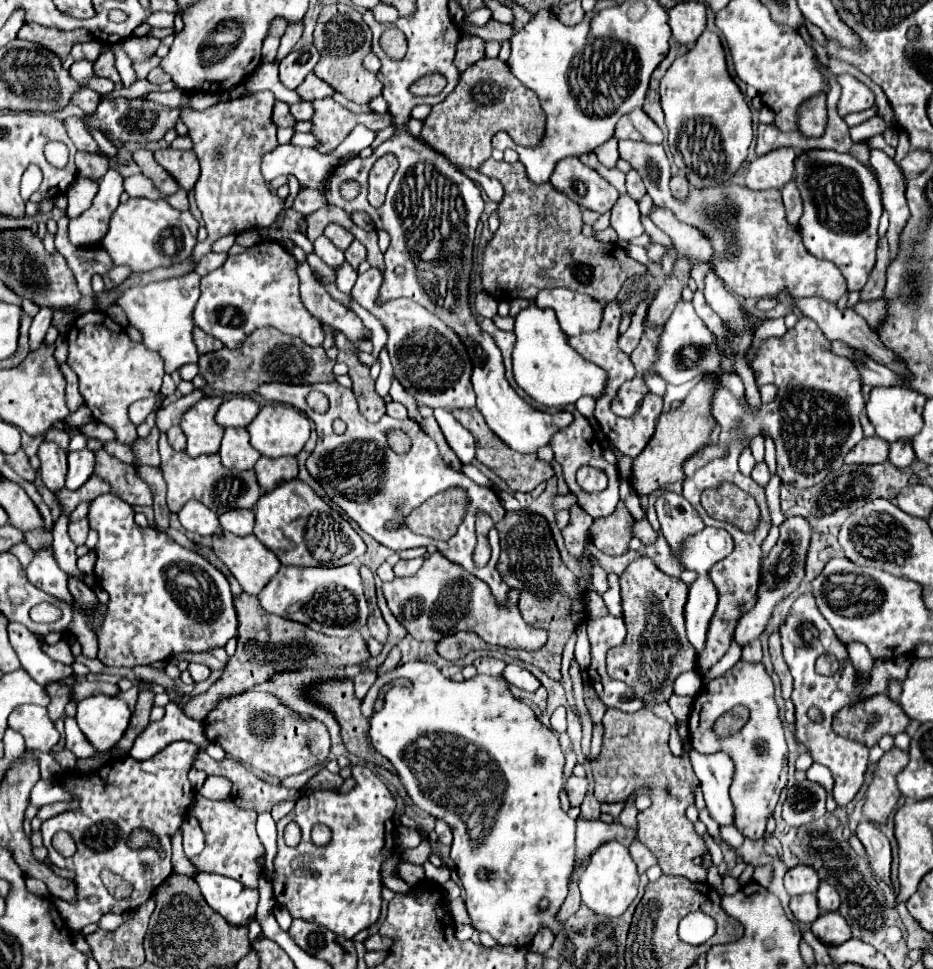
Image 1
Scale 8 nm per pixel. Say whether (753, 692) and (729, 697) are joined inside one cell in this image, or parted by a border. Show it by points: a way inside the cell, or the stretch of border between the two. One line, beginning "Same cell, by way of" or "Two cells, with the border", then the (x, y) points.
Same cell, by way of (741, 695)

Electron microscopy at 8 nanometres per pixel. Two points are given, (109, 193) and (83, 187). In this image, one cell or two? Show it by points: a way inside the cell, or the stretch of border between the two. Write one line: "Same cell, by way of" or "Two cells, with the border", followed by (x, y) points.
Two cells, with the border (69, 219), (77, 218), (82, 212), (90, 208), (98, 193), (99, 181)

